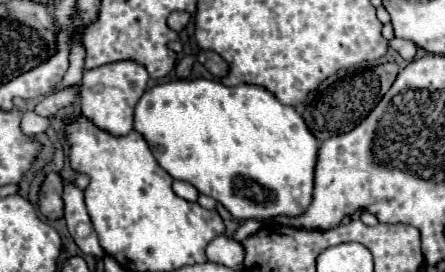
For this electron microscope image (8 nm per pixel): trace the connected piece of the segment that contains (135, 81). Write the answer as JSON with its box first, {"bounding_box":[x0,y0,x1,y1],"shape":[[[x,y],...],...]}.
{"bounding_box":[80,60,148,136],"shape":[[[132,60],[112,62],[108,66],[98,66],[84,72],[80,100],[82,100],[82,116],[86,116],[92,124],[112,136],[124,136],[132,130],[134,124],[134,106],[144,94],[148,84],[148,72],[144,66]]]}

